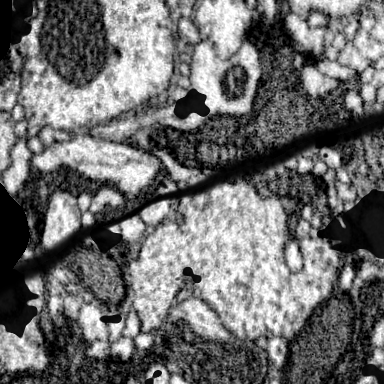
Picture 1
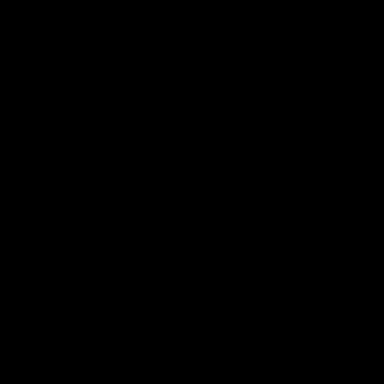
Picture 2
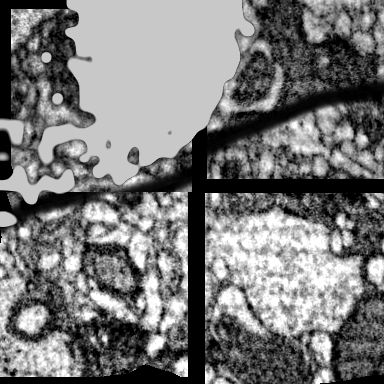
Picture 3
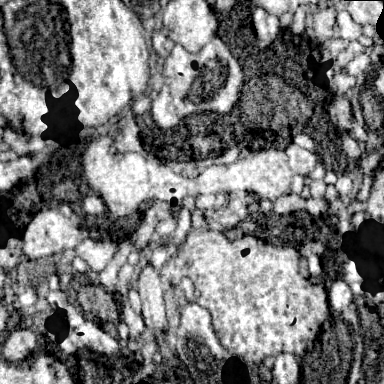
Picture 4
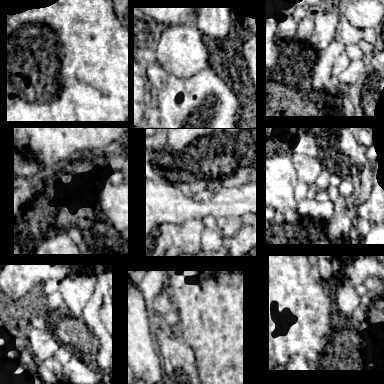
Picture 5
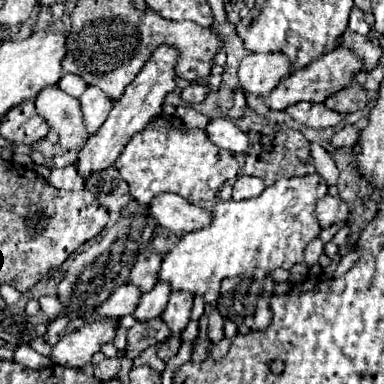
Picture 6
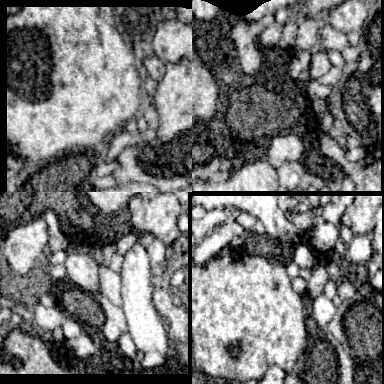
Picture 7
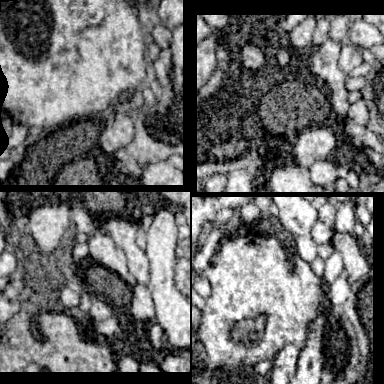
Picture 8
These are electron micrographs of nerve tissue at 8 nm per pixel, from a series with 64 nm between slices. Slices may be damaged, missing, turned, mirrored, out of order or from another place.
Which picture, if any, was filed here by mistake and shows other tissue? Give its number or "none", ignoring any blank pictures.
6

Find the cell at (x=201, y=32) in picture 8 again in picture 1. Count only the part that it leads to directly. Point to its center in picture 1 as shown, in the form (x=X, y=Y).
(x=223, y=22)

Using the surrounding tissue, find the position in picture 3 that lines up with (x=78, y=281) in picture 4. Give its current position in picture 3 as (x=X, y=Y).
(x=92, y=247)

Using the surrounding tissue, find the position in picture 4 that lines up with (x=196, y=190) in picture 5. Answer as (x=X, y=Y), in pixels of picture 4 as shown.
(x=185, y=167)

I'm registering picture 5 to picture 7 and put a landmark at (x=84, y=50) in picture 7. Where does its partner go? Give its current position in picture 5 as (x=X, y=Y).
(x=88, y=45)

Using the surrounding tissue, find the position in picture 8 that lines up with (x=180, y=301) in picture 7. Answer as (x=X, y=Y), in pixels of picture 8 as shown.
(x=198, y=297)

